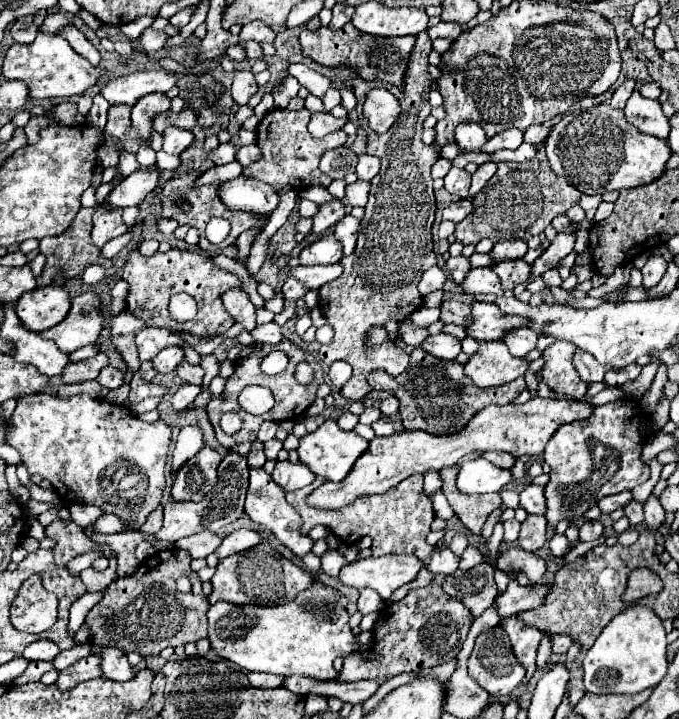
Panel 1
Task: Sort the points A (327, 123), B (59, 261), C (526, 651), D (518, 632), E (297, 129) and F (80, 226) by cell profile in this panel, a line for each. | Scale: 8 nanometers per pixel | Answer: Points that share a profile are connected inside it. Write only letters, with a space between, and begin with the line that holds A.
A
B F
C D
E

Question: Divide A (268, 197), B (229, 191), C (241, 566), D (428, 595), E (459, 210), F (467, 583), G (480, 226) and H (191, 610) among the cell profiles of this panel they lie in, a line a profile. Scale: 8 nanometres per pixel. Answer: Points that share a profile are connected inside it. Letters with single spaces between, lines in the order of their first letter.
A B
C
D
E
F
G
H

